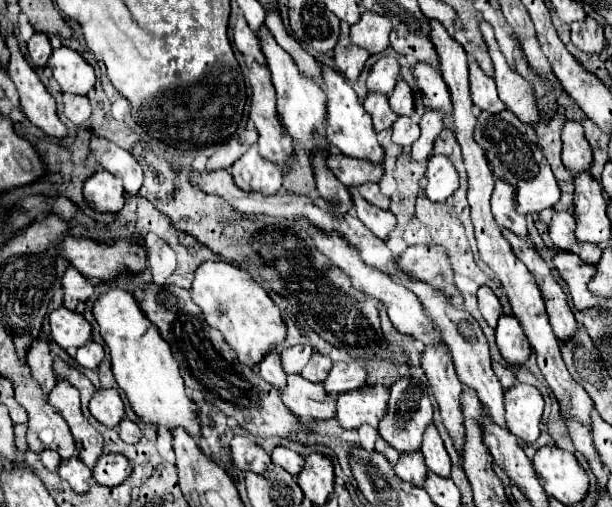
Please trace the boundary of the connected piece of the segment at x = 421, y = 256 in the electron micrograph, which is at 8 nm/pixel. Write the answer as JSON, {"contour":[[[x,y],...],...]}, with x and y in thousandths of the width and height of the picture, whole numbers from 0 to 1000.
{"contour":[[[668,485],[665,497],[652,509],[652,529],[668,533],[672,544],[698,560],[711,560],[711,568],[724,568],[724,576],[743,592],[747,607],[757,604],[757,584],[743,568],[734,501],[724,485]]]}

